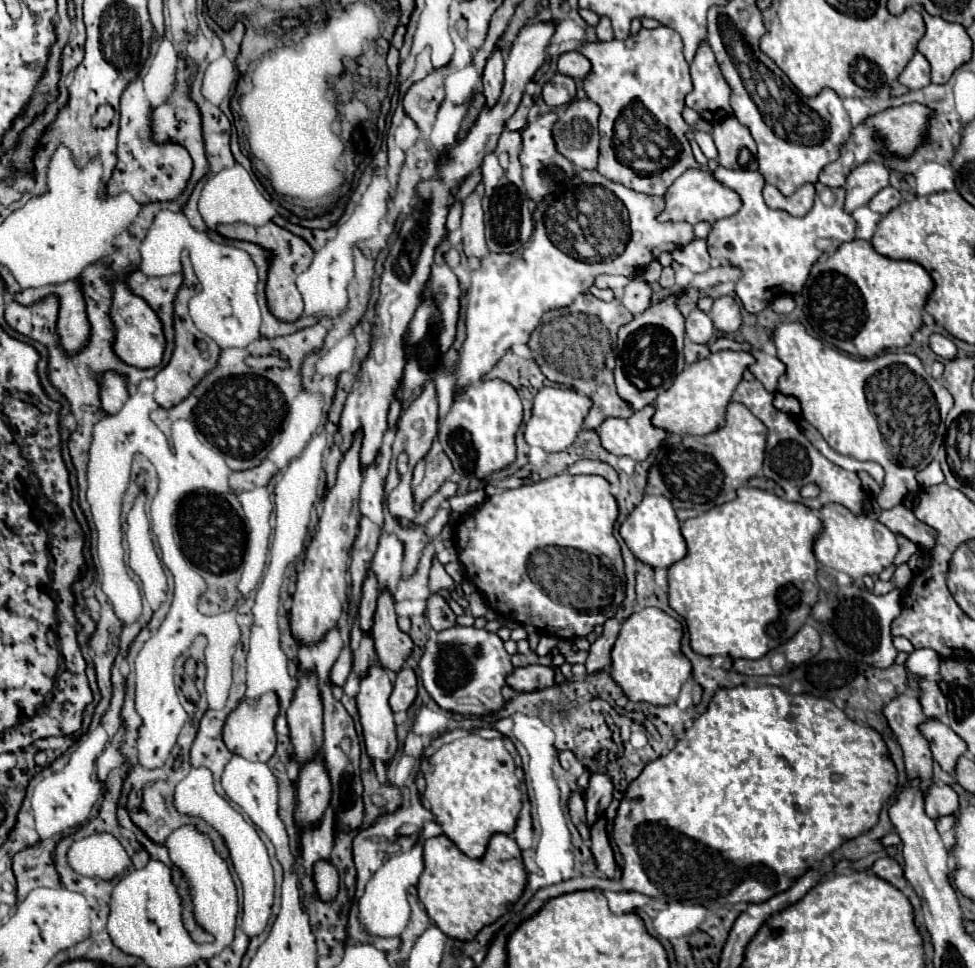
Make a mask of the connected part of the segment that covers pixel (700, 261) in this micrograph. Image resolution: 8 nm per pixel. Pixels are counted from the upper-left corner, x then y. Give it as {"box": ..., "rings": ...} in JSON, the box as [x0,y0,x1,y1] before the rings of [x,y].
{"box":[678,239,710,273],"rings":[[[696,239],[678,251],[678,263],[688,267],[692,273],[704,273],[710,269],[710,255],[704,239]]]}

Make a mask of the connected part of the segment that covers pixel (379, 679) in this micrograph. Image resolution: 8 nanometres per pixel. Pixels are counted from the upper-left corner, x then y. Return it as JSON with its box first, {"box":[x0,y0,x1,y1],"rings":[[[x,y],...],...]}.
{"box":[356,663,398,761],"rings":[[[380,663],[370,665],[370,669],[366,671],[366,677],[360,679],[360,693],[356,697],[358,703],[358,711],[360,711],[360,721],[364,727],[364,741],[366,741],[366,751],[372,759],[380,759],[380,761],[390,761],[398,743],[396,743],[396,725],[394,725],[394,715],[392,709],[388,705],[388,697],[392,691],[392,683],[390,683],[390,671],[386,667],[382,667]]]}

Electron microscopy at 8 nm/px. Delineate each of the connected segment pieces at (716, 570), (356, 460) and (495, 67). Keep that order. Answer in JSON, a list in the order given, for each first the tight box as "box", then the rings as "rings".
[{"box":[668,487,822,659],"rings":[[[740,487],[738,497],[734,501],[718,505],[718,507],[706,511],[704,515],[694,517],[694,519],[682,521],[682,537],[686,541],[688,553],[686,553],[684,559],[680,559],[680,561],[676,561],[674,565],[668,567],[668,603],[686,621],[692,651],[698,653],[698,655],[704,655],[704,657],[722,655],[722,657],[734,657],[734,659],[738,659],[738,657],[742,657],[742,659],[760,659],[768,651],[776,649],[778,645],[784,645],[804,625],[804,621],[810,615],[814,603],[818,601],[818,591],[820,591],[818,581],[816,581],[818,561],[814,559],[812,543],[814,543],[814,537],[820,533],[820,529],[822,529],[820,517],[814,515],[802,503],[790,503],[786,499],[780,499],[774,493],[768,493],[764,489],[752,489],[752,487]]]},{"box":[290,431,364,643],"rings":[[[356,431],[350,449],[342,455],[338,463],[336,483],[328,489],[324,497],[324,511],[318,521],[318,531],[308,543],[302,561],[302,571],[298,571],[296,593],[290,609],[290,629],[300,643],[320,641],[326,635],[326,631],[338,625],[338,619],[342,615],[342,603],[346,601],[348,553],[356,539],[358,521],[360,521],[358,501],[360,501],[360,487],[364,481],[362,463],[360,463],[360,445],[362,445],[362,431]]]},{"box":[482,49,504,107],"rings":[[[494,49],[494,53],[488,57],[484,73],[482,73],[482,83],[484,83],[484,95],[486,95],[486,105],[492,107],[502,91],[504,83],[504,59],[502,59],[502,49]]]}]

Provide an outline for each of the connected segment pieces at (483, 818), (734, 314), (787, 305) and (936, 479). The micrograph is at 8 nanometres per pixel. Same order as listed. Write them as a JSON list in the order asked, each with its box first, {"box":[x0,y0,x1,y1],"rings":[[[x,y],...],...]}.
[{"box":[424,733,522,859],"rings":[[[468,733],[462,739],[442,745],[430,763],[434,771],[424,775],[424,797],[432,805],[432,815],[444,835],[472,859],[486,851],[486,843],[494,833],[512,833],[522,807],[520,781],[514,775],[514,759],[502,745],[502,739],[482,739],[478,733]]]},{"box":[710,295,742,333],"rings":[[[730,295],[718,297],[714,301],[714,307],[712,307],[710,315],[714,319],[714,327],[720,329],[720,331],[726,331],[726,333],[736,331],[740,327],[740,323],[742,323],[740,307],[738,307],[736,299],[730,297]]]},{"box":[772,295,794,315],"rings":[[[782,295],[782,297],[778,297],[778,299],[774,299],[772,301],[772,309],[776,311],[776,313],[780,313],[780,315],[788,315],[792,309],[794,309],[794,299],[790,297],[790,295]]]},{"box":[916,461,944,485],"rings":[[[932,461],[924,471],[920,471],[916,475],[916,479],[920,485],[938,485],[938,483],[944,483],[944,473],[942,473],[938,461]]]}]

